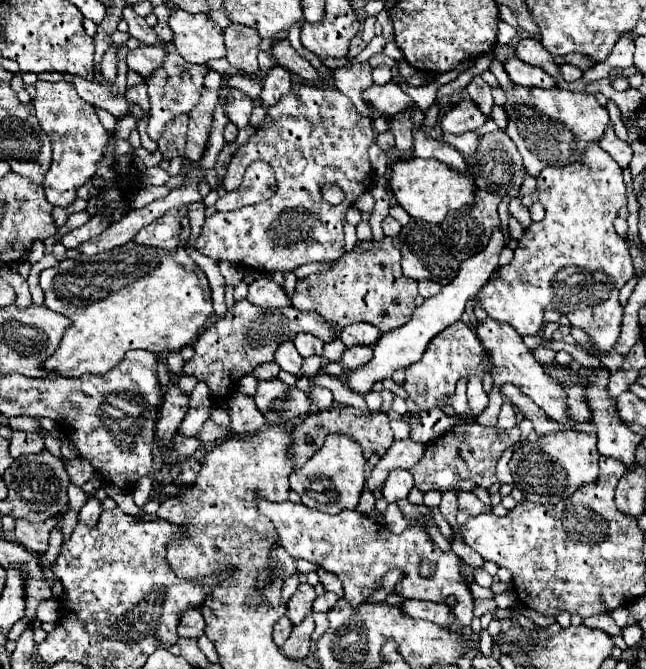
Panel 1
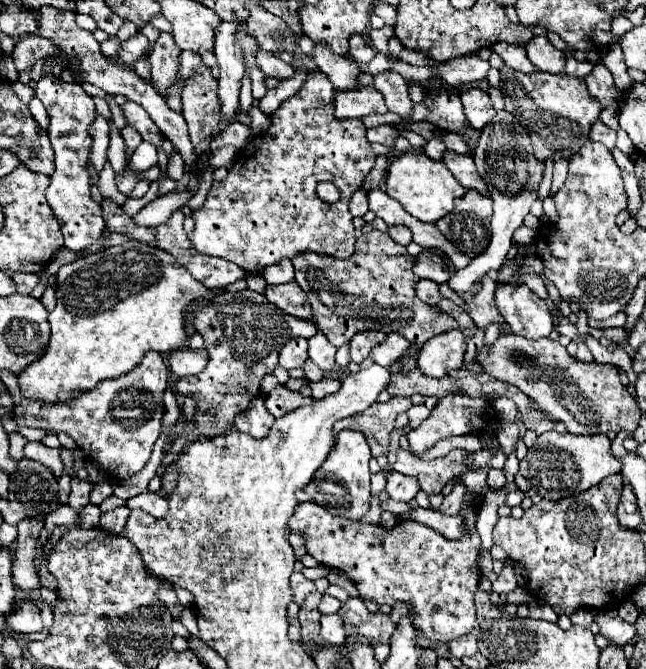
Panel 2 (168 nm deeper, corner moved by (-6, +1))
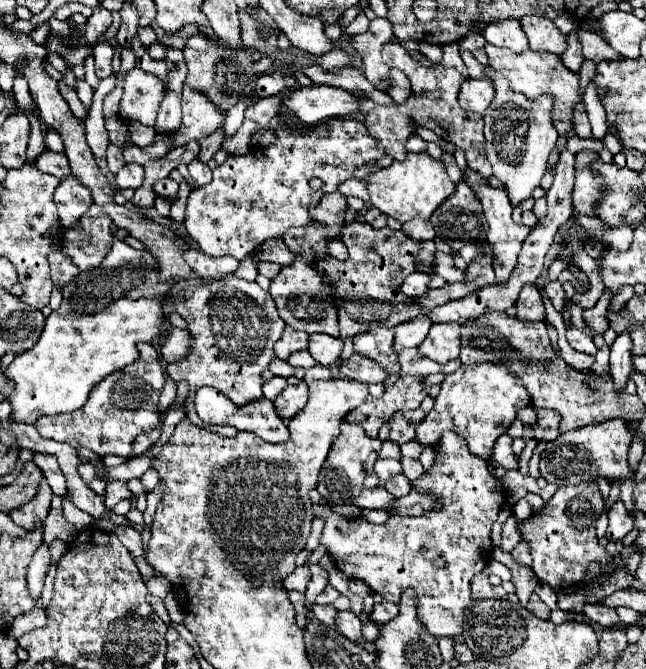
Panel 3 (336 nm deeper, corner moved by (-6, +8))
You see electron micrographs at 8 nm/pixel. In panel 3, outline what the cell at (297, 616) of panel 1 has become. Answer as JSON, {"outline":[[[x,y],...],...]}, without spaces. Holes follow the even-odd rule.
{"outline":[[[300,566],[296,568],[286,580],[284,580],[284,588],[286,590],[298,590],[298,592],[304,592],[306,586],[310,582],[310,570],[306,566]]]}

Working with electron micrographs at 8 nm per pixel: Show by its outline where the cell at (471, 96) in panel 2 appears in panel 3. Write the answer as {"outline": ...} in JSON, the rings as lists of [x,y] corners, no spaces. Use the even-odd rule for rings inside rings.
{"outline":[[[464,80],[460,86],[460,106],[468,112],[476,112],[476,114],[484,114],[484,110],[490,106],[494,98],[494,84],[490,80]]]}

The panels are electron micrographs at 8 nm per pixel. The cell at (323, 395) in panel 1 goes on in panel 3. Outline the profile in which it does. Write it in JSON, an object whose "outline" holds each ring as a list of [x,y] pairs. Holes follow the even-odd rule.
{"outline":[[[316,364],[314,368],[306,370],[306,376],[304,376],[304,382],[306,382],[306,384],[308,384],[308,382],[312,382],[312,380],[332,380],[332,374],[330,374],[330,370],[328,370],[328,368],[324,368],[324,366]]]}

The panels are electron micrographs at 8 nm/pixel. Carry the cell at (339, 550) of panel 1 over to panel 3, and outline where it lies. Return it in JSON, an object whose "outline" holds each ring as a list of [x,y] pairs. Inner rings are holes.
{"outline":[[[444,432],[440,438],[440,456],[434,460],[434,466],[416,482],[410,482],[412,488],[422,493],[434,494],[440,502],[438,510],[424,516],[390,516],[386,524],[372,524],[364,518],[344,518],[326,504],[314,504],[314,516],[324,520],[324,532],[320,546],[328,550],[334,558],[336,568],[342,570],[348,578],[358,578],[366,582],[378,596],[388,602],[400,602],[402,592],[412,588],[416,592],[416,610],[422,626],[436,638],[458,636],[462,634],[464,610],[470,606],[470,580],[480,574],[490,558],[490,528],[498,518],[500,508],[506,502],[506,490],[498,478],[488,470],[488,462],[470,454],[466,440],[454,432]]]}

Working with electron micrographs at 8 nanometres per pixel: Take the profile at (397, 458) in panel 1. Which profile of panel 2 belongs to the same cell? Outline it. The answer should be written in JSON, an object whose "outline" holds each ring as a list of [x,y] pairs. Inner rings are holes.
{"outline":[[[448,393],[446,397],[442,397],[436,403],[436,407],[430,413],[430,417],[418,429],[414,429],[414,431],[408,433],[410,451],[420,455],[424,451],[428,451],[438,439],[486,431],[486,427],[494,421],[494,405],[492,405],[492,401],[494,399],[490,399],[490,397],[476,397],[476,399],[472,399],[466,393]]]}

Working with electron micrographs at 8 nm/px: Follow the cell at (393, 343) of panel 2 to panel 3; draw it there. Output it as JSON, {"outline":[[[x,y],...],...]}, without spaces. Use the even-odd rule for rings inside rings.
{"outline":[[[414,318],[410,322],[404,322],[400,324],[396,330],[396,336],[394,336],[394,350],[402,352],[406,348],[416,348],[428,334],[432,322],[428,318]]]}

